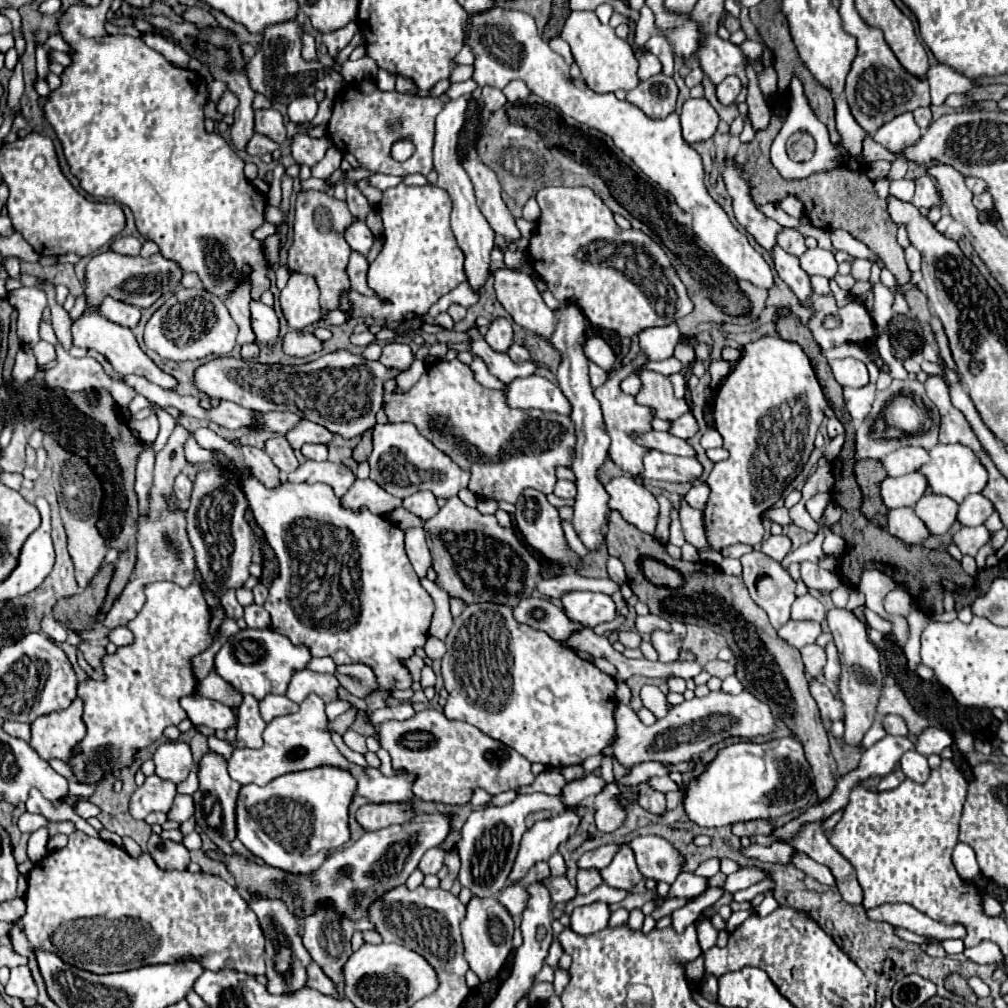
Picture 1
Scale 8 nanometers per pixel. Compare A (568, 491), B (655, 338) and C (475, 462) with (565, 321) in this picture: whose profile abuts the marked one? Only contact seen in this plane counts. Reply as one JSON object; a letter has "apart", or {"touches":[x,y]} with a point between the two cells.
{"A":{"touches":[575,490]},"B":"apart","C":{"touches":[575,440]}}

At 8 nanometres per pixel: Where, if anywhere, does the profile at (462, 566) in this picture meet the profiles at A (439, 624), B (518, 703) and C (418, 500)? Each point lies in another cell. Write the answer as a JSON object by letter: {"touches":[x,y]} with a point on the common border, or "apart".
{"A":{"touches":[442,589]},"B":{"touches":[489,602]},"C":{"touches":[432,516]}}

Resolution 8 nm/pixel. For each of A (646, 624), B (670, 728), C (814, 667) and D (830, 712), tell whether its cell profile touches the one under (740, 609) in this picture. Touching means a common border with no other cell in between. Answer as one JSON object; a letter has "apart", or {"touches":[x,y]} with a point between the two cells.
{"A":{"touches":[660,616]},"B":{"touches":[762,702]},"C":{"touches":[803,666]},"D":{"touches":[816,703]}}

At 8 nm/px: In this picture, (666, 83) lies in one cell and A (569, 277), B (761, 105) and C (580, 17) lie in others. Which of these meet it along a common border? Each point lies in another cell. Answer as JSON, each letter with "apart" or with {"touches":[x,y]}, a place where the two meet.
{"A":"apart","B":"apart","C":{"touches":[633,88]}}

